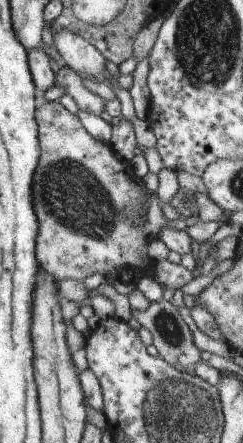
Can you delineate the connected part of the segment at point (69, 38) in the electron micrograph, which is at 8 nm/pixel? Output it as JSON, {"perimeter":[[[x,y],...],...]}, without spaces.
{"perimeter":[[[58,31],[52,33],[52,37],[63,64],[79,76],[101,79],[106,58],[95,45],[88,44],[87,40],[70,31]]]}

